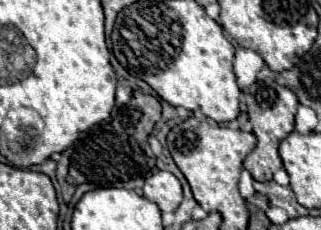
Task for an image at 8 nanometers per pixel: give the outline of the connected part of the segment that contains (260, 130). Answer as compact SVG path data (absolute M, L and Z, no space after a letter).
M261 80L261 82L251 84L249 88L243 90L243 96L245 96L245 104L247 104L249 122L253 124L253 134L257 138L257 146L245 158L243 166L251 172L251 176L256 181L270 181L273 174L283 166L283 162L279 158L279 144L283 138L287 138L295 130L295 114L299 108L299 100L289 88L279 86L273 80Z

